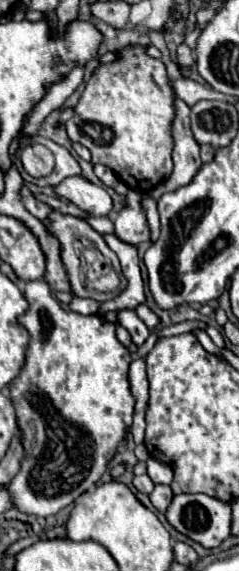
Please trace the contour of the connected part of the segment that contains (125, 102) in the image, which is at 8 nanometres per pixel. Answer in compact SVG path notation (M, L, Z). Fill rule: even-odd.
M125 46L125 50L117 50L117 58L109 64L99 64L99 68L91 74L91 78L85 82L85 90L81 92L81 98L79 98L79 104L75 106L75 114L73 118L65 124L65 130L69 134L69 138L73 142L81 142L83 146L89 148L91 156L93 156L93 164L105 164L109 166L131 190L135 192L147 192L147 190L153 190L157 184L161 184L163 180L167 180L167 176L171 176L171 168L173 168L173 160L171 160L171 148L173 148L173 140L171 140L171 120L175 120L175 90L169 82L169 76L167 76L167 70L165 70L165 64L161 60L155 60L147 54L147 46Z

